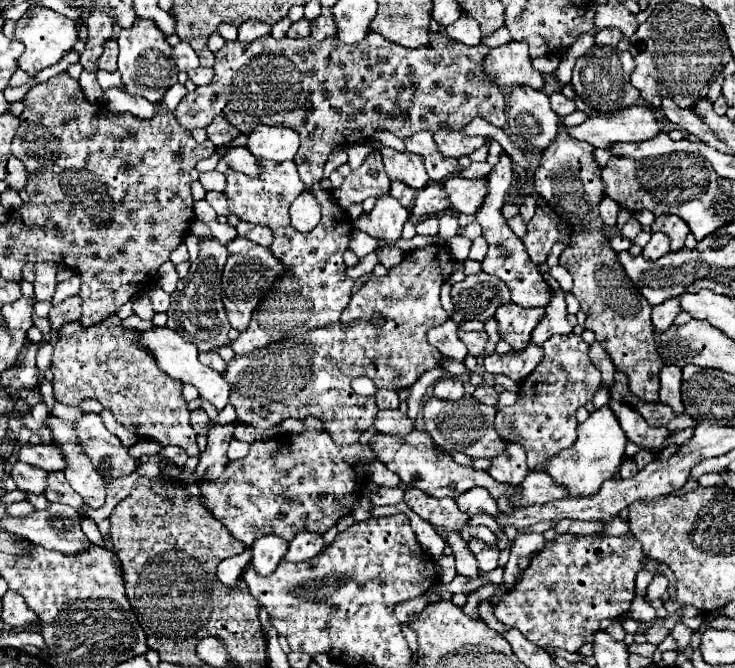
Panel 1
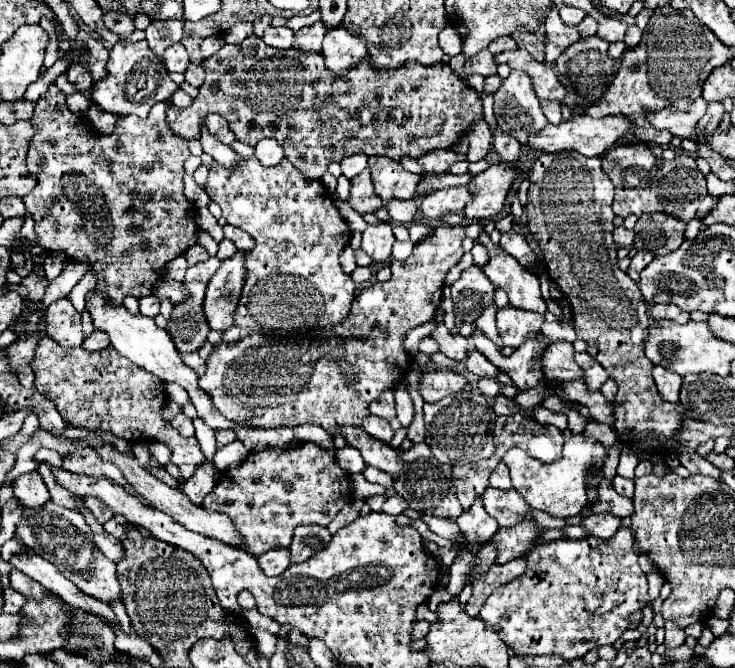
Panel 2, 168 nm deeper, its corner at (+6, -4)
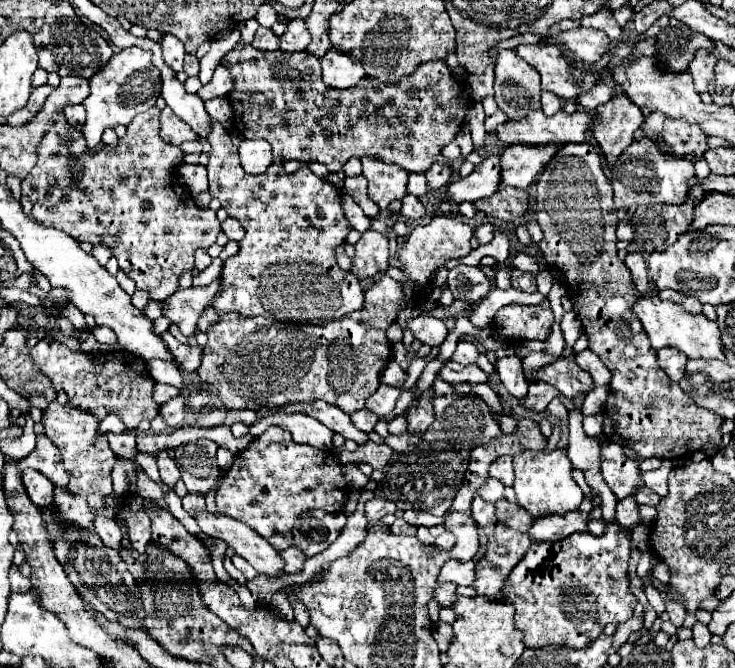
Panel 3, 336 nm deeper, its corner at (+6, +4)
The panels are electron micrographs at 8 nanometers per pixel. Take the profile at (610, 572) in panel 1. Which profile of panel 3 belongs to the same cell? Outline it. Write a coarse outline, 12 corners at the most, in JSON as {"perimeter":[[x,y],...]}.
{"perimeter":[[630,535],[530,545],[510,573],[526,649],[634,615]]}

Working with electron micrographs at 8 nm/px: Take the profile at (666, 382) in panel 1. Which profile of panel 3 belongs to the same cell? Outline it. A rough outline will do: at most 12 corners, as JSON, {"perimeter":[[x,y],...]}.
{"perimeter":[[678,349],[658,351],[658,365],[672,383],[684,377],[688,361]]}

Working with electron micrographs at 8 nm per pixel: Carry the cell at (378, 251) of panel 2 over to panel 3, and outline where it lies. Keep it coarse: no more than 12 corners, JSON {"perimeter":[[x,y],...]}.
{"perimeter":[[362,233],[352,273],[368,279],[388,269],[386,235]]}

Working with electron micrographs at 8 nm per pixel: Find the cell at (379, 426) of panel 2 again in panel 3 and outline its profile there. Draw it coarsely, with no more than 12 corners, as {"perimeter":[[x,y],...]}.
{"perimeter":[[368,409],[352,413],[350,419],[366,433],[374,431],[378,415]]}

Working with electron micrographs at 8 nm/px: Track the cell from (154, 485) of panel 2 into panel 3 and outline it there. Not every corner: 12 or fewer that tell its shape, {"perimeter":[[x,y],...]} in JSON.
{"perimeter":[[208,509],[194,513],[206,535],[224,541],[258,573],[278,575],[278,551],[254,529]]}

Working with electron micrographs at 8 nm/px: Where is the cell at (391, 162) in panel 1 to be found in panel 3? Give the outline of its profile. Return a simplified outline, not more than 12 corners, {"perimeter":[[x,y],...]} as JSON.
{"perimeter":[[364,157],[368,195],[382,211],[408,195],[410,173]]}

